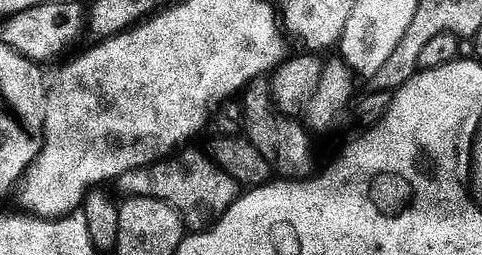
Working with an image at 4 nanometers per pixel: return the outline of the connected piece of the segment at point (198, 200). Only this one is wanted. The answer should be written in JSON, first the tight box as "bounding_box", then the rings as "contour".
{"bounding_box":[116,148,242,232],"contour":[[[192,148],[157,161],[152,167],[141,167],[137,171],[124,173],[116,180],[116,186],[124,196],[137,195],[142,191],[165,200],[182,216],[189,231],[199,232],[207,230],[233,206],[242,193],[242,187],[209,155],[207,157],[198,150],[188,149]]]}

